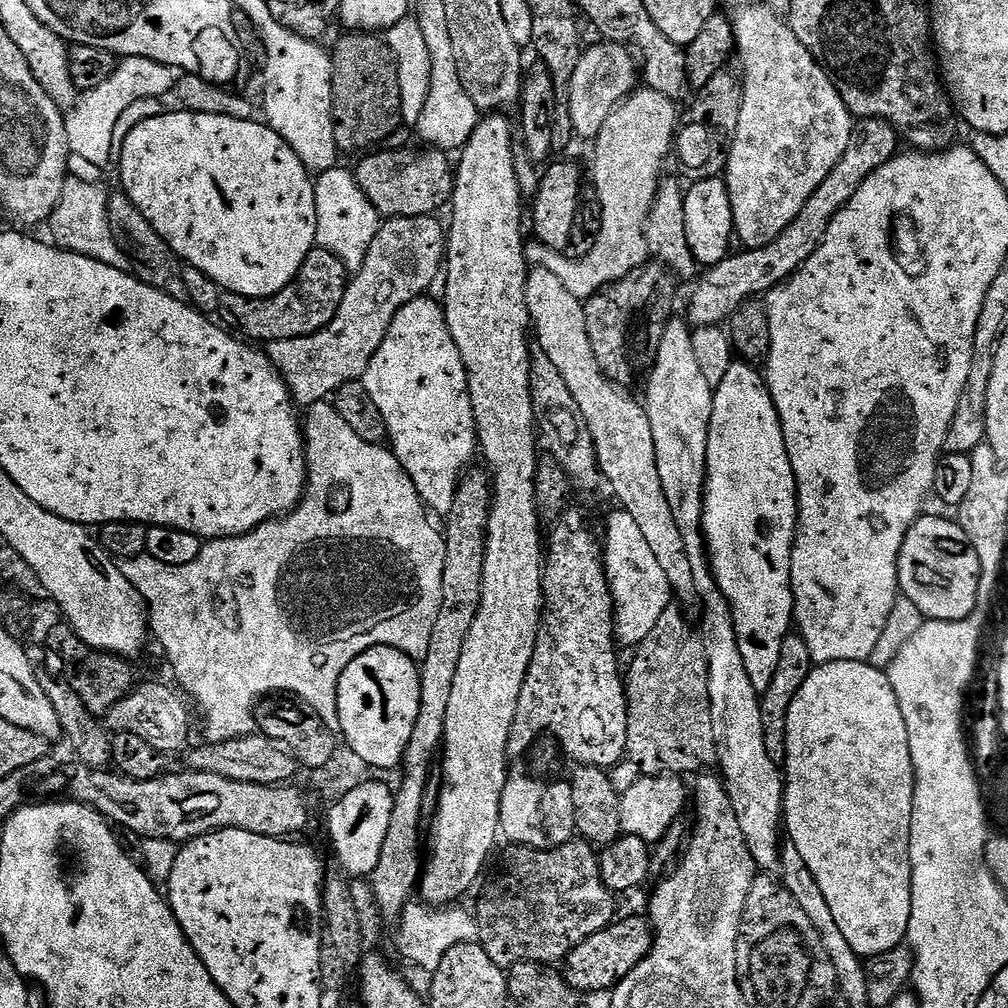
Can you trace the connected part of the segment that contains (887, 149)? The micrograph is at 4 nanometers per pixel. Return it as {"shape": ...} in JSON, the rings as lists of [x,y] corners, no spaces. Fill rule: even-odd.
{"shape":[[[870,118],[869,120],[857,119],[852,126],[850,134],[850,146],[846,146],[846,154],[834,166],[834,170],[810,194],[806,206],[790,222],[790,226],[774,242],[770,242],[765,248],[753,248],[751,250],[740,250],[735,254],[729,254],[725,260],[711,265],[708,272],[695,281],[696,289],[692,292],[692,301],[688,304],[688,316],[686,320],[689,325],[696,328],[715,328],[731,321],[732,315],[738,310],[740,304],[747,300],[763,297],[765,294],[783,284],[785,280],[792,277],[804,263],[816,253],[818,246],[826,238],[826,230],[830,230],[830,222],[858,194],[858,186],[878,170],[878,166],[886,166],[893,156],[897,155],[896,148],[902,144],[901,137],[896,128],[885,120]],[[724,320],[724,321],[723,321]]]}

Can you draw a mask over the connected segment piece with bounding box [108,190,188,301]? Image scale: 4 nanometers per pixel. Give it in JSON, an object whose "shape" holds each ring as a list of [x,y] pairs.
{"shape":[[[116,190],[116,193],[114,191],[111,193],[108,202],[108,217],[112,237],[116,239],[116,245],[124,251],[124,256],[128,259],[134,275],[154,290],[162,294],[170,294],[170,298],[187,301],[186,282],[182,282],[184,264],[180,257],[174,254],[174,250],[170,250],[170,246],[161,238],[158,230],[150,226],[142,210],[138,210],[138,206],[134,206],[134,202],[130,202],[130,198],[124,195],[123,191]]]}

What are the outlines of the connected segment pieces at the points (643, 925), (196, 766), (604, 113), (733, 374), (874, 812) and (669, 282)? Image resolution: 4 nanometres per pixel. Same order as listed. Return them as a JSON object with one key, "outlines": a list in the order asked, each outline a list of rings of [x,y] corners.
{"outlines":[[[[632,916],[629,920],[617,919],[570,950],[570,954],[562,961],[562,975],[573,990],[581,994],[607,992],[647,958],[654,943],[654,933],[651,923],[641,916]]],[[[263,734],[239,736],[221,744],[203,747],[196,749],[193,747],[187,753],[187,756],[189,755],[187,767],[191,771],[218,774],[222,778],[230,778],[234,782],[250,782],[251,784],[284,786],[295,781],[292,780],[298,771],[295,756],[288,749],[280,747],[279,744],[274,743]]],[[[599,43],[593,48],[585,47],[581,51],[580,61],[574,70],[572,81],[568,84],[566,95],[570,106],[572,130],[577,137],[595,138],[602,130],[602,122],[610,118],[612,109],[627,100],[638,87],[638,64],[633,53],[622,44]]],[[[734,362],[730,366],[730,370],[726,370],[726,378],[722,378],[722,382],[714,389],[712,394],[712,413],[710,414],[710,430],[708,431],[708,449],[706,450],[706,462],[708,463],[708,481],[704,487],[704,538],[708,545],[708,558],[712,566],[718,586],[722,590],[724,597],[730,602],[732,607],[732,617],[734,618],[734,630],[738,634],[738,650],[742,650],[742,662],[746,662],[746,674],[750,674],[750,682],[754,682],[754,690],[764,693],[770,682],[774,678],[774,670],[778,670],[778,658],[782,654],[782,642],[790,635],[790,629],[794,624],[794,613],[796,603],[794,602],[794,594],[792,593],[792,544],[796,540],[796,517],[798,515],[798,505],[796,503],[796,479],[794,478],[794,470],[790,466],[790,454],[786,454],[786,442],[782,434],[782,426],[780,425],[780,415],[772,401],[772,395],[768,393],[768,386],[763,375],[756,373],[757,369],[747,362]]],[[[839,660],[828,664],[817,664],[812,673],[802,682],[802,690],[798,690],[789,714],[786,716],[785,758],[782,763],[784,777],[784,814],[783,827],[787,839],[794,845],[810,866],[810,874],[818,881],[818,887],[826,897],[826,903],[834,913],[834,922],[838,922],[838,930],[842,930],[842,938],[850,942],[850,946],[861,958],[871,958],[878,954],[886,954],[886,950],[894,950],[905,943],[910,922],[910,902],[912,901],[912,866],[910,860],[910,828],[914,814],[914,790],[916,789],[916,771],[910,754],[910,738],[906,734],[906,718],[902,718],[902,706],[898,706],[898,698],[894,694],[894,686],[890,686],[885,669],[875,668],[871,662],[862,660]]],[[[649,262],[638,270],[626,274],[626,278],[609,284],[598,294],[583,301],[586,332],[590,334],[594,356],[598,358],[598,364],[604,368],[609,380],[614,380],[621,386],[631,385],[632,360],[628,357],[628,331],[631,330],[639,312],[646,311],[648,304],[654,303],[656,299],[670,299],[676,286],[678,286],[676,276],[664,264]]]]}

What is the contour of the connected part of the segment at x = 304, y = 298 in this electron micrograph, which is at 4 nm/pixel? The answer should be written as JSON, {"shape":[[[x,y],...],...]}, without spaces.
{"shape":[[[317,246],[304,260],[300,273],[292,279],[292,283],[287,284],[278,294],[265,296],[263,300],[251,300],[249,296],[221,291],[218,320],[225,329],[235,330],[241,337],[252,342],[312,336],[338,314],[349,279],[348,267],[334,254]]]}

